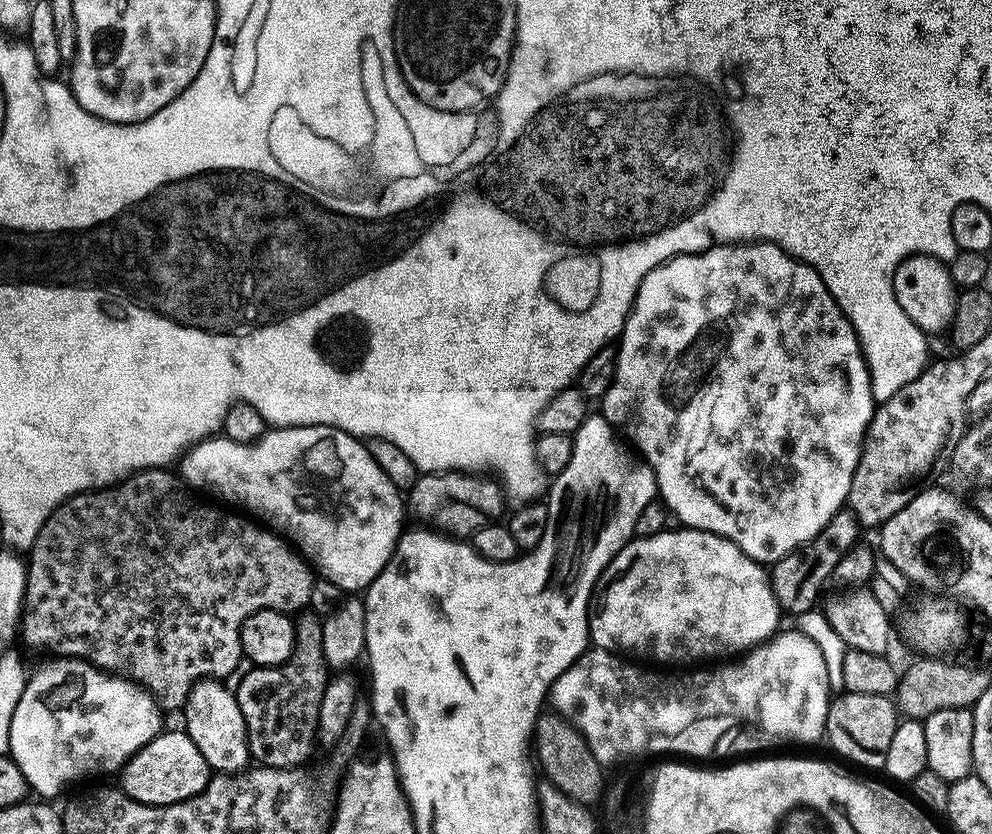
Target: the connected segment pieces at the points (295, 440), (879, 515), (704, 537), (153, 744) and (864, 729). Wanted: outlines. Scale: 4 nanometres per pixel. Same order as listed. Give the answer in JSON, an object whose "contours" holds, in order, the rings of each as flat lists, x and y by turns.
{"contours":[[[329,424,268,430,255,444,216,439,220,438,209,438,195,445,183,457,184,465,178,468,179,475,189,485,208,483,216,488,218,495,228,500,236,499,245,513,291,541,311,561,315,571,319,575,321,572,330,583,345,588,345,593,359,593,367,589,392,559,405,527,406,500,375,461,363,439,340,428,331,428]],[[940,358,937,364,929,363,920,376,914,378,914,382,902,386,902,390,898,390,894,398,883,401,873,411,868,431,864,434,864,444,860,447,858,466,854,470,846,501,847,511,854,514,861,525,880,526,887,522,893,512,908,501,910,496,904,492,881,492,883,484,889,483,891,488,896,490,924,475,935,462,936,455,943,450,944,443,953,439,952,431,965,427,966,414,960,410,960,396,952,400,952,372,956,372,956,364,950,364,946,358]],[[683,526,677,527,677,529,677,532,665,530,659,532,657,536,642,536,629,540,624,545,624,549,604,567,603,572,600,573,600,579,596,581,590,601,592,613,588,617,588,634,595,647,605,648,607,652,617,654,631,654,633,657,649,656,652,660,700,660,703,656,724,656,727,654,728,648,751,649,769,639,781,627,781,606,772,593,769,573,757,561,750,559,734,542,721,536,715,536,712,532,703,532,697,528]],[[183,730,161,731,149,744,132,755,119,773,119,787,130,798,143,804,177,804,188,800,208,785,210,769,206,758,194,746,194,742]],[[843,691,829,703,826,740,838,755,864,768,880,770,885,767,885,756,897,725,898,709,889,697]]]}

